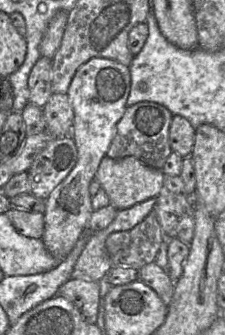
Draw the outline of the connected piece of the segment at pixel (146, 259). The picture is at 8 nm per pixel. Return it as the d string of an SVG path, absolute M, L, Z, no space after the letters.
M152 210L134 228L110 234L106 248L113 267L140 269L155 261L163 241L164 234L156 213Z

